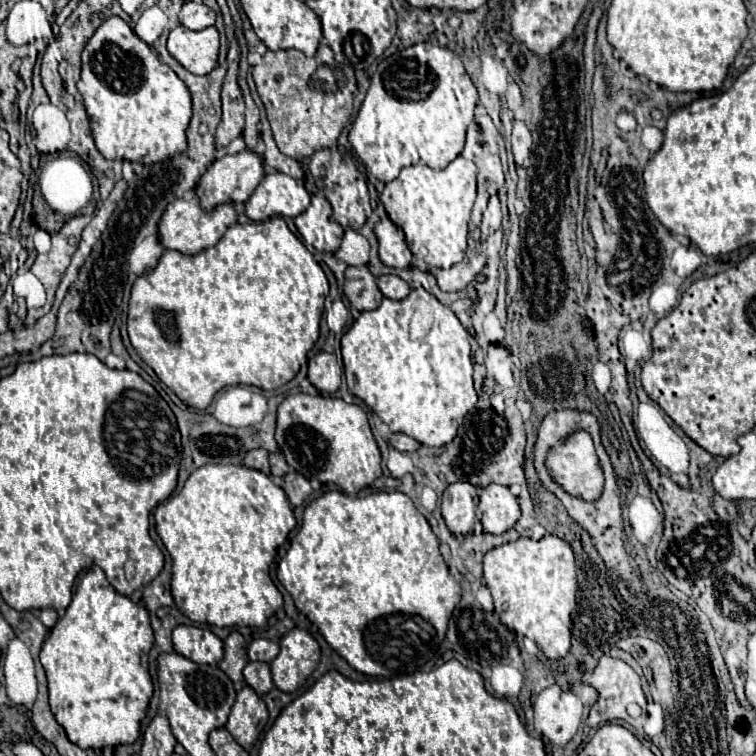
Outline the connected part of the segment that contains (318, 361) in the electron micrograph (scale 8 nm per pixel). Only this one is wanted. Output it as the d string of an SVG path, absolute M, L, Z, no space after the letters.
M318 352L316 356L310 358L308 380L320 392L336 392L340 388L340 376L342 376L342 368L338 366L334 354Z

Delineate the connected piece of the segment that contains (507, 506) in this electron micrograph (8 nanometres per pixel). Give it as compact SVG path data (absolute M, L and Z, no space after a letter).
M488 484L482 488L478 508L482 512L480 522L490 534L504 534L522 514L518 498L510 492L508 486L502 484Z

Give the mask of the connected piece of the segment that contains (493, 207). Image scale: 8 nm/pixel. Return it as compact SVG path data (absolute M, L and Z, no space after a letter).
M492 196L488 200L488 208L484 210L484 218L482 218L482 224L480 224L480 230L482 230L482 240L486 236L490 236L492 232L496 232L500 228L500 222L502 222L502 212L500 212L500 202L496 196Z

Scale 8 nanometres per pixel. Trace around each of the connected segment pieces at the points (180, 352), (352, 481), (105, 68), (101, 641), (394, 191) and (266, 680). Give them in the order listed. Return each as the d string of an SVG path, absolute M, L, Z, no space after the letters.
M276 216L264 222L248 222L248 224L234 224L226 230L226 234L220 238L220 242L198 256L186 256L180 252L166 250L156 264L154 270L148 274L142 274L136 278L132 286L132 298L130 298L130 310L128 310L128 336L138 352L138 356L156 372L156 376L190 408L204 410L210 406L214 394L226 386L236 386L236 384L246 384L246 386L256 386L260 390L276 390L290 382L300 366L306 362L308 350L314 346L320 334L320 316L324 310L324 298L329 293L329 282L326 280L324 270L320 264L312 258L312 254L306 250L306 246L290 232L286 222Z
M321 394L288 396L278 406L276 442L290 468L308 478L318 478L320 482L334 482L350 496L368 488L382 476L380 450L372 436L366 412L340 398L324 398Z
M118 16L108 18L88 40L82 52L82 76L78 90L90 118L96 148L106 160L128 160L144 166L170 160L186 150L186 128L192 116L192 102L186 84L142 42Z
M90 566L80 574L70 606L56 622L40 652L40 662L48 676L50 710L72 744L82 750L104 750L130 746L138 740L142 720L152 698L152 680L148 674L148 652L152 642L154 634L150 618L142 604L134 604L128 596L118 594L98 566Z
M458 156L440 172L428 166L408 166L396 180L386 184L380 196L388 218L404 230L410 252L416 258L424 260L430 268L442 270L448 270L464 258L468 220L474 200L476 166L462 156Z
M248 662L244 668L244 680L256 694L266 694L274 684L270 676L270 666L266 662Z

